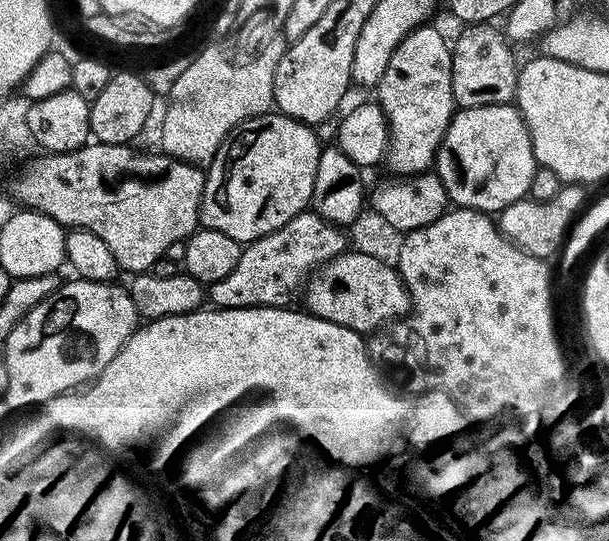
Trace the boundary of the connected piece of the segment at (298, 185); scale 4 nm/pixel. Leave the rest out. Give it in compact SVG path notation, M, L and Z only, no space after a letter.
M271 110L263 116L250 117L235 125L201 173L197 227L224 234L224 238L241 246L256 238L264 238L264 234L272 230L280 230L280 226L307 211L316 182L316 166L323 149L314 132L317 131L311 125L301 124L299 120L284 116L277 110Z

